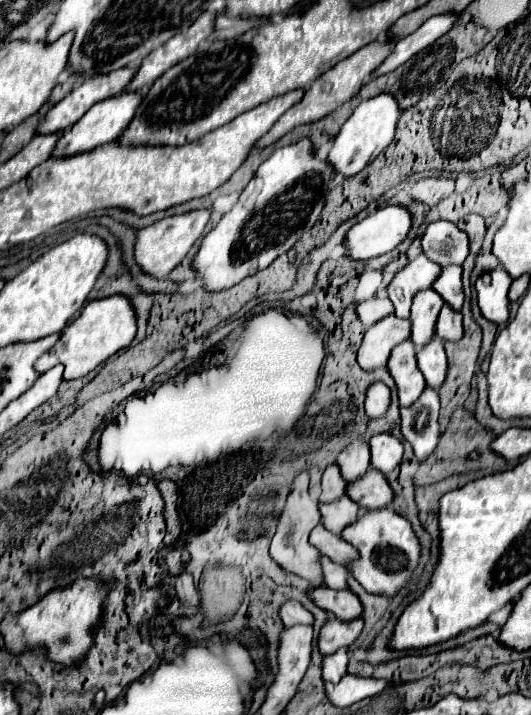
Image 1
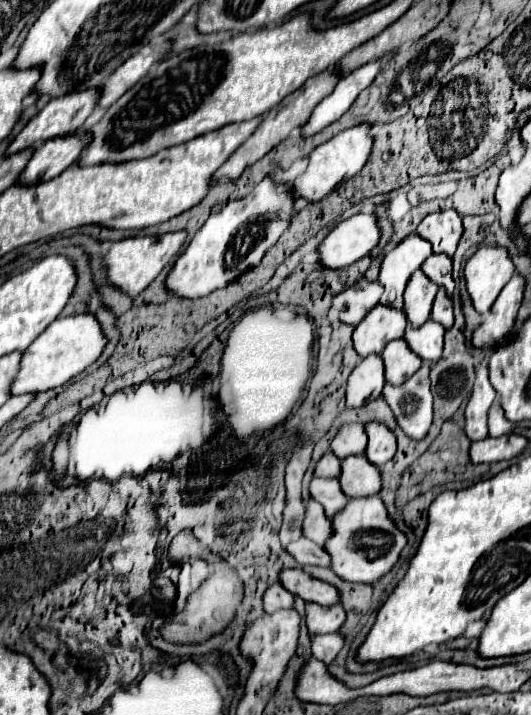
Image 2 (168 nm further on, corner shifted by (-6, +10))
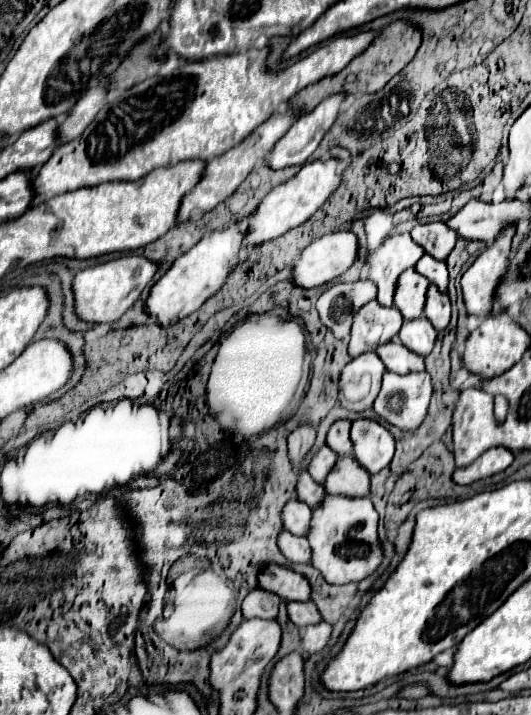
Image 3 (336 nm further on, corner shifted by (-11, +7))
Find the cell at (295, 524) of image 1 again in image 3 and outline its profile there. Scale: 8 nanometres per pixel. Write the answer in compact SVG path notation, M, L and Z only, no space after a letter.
M301 425L287 437L287 441L289 441L289 461L293 467L299 467L315 443L315 429L311 425Z

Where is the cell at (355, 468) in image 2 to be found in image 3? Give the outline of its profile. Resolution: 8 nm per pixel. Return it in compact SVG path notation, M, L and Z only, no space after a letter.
M343 455L335 463L331 475L323 483L329 495L345 495L345 497L367 497L371 487L371 475L367 469L359 465L353 455Z

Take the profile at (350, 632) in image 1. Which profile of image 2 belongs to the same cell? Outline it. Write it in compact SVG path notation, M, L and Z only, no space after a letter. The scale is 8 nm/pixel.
M306 604L306 626L312 634L326 634L326 632L338 632L338 628L344 624L344 608L340 604L334 606L318 606L318 604Z

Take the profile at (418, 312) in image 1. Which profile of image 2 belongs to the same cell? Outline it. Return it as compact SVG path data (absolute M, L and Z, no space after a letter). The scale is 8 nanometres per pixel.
M416 270L410 276L410 282L406 284L406 294L404 294L404 312L412 326L418 328L422 326L422 322L430 318L436 290L438 286L430 282L430 278L422 270Z

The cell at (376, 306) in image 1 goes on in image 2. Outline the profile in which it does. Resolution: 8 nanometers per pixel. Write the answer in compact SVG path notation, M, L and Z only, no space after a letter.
M366 278L358 280L354 286L342 290L332 298L332 310L338 312L338 320L350 326L356 326L370 310L378 304L382 296L380 282L368 282Z

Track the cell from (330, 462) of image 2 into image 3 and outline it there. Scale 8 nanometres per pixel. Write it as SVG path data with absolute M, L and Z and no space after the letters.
M327 445L319 449L319 453L313 457L313 461L309 463L309 475L317 481L323 483L327 479L327 475L331 473L331 469L335 467L339 455L335 451L331 451Z

